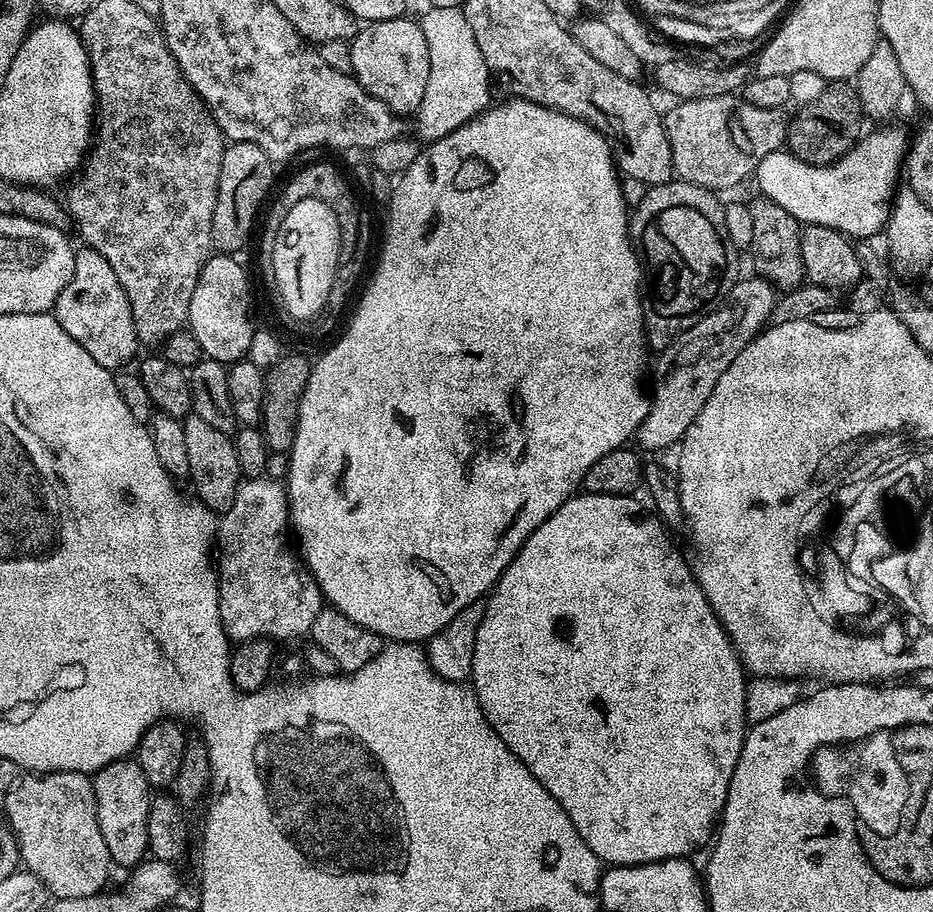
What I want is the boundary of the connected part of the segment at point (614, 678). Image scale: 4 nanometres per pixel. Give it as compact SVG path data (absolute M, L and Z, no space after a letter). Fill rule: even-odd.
M581 491L562 506L558 506L558 510L554 510L554 514L550 514L550 518L546 518L546 522L542 522L542 526L538 526L538 530L534 530L528 535L526 542L520 547L520 553L512 559L510 566L500 575L500 580L484 604L484 617L481 625L478 626L477 638L474 639L473 668L470 677L471 687L482 706L482 714L486 718L486 722L490 722L490 726L498 734L498 738L502 738L502 742L506 742L508 749L522 761L526 770L530 770L530 774L534 774L534 778L538 778L538 782L542 782L542 786L546 786L546 790L550 790L550 794L562 806L562 810L566 810L570 822L574 822L574 830L578 830L578 834L582 834L582 842L586 842L586 846L590 846L590 850L594 850L598 859L608 866L656 864L659 860L688 858L693 855L691 852L695 848L702 847L704 843L707 845L713 839L714 829L723 813L730 778L734 774L734 766L738 766L738 758L742 754L746 735L746 686L748 680L746 675L744 676L746 665L741 653L739 651L736 653L736 648L732 645L731 638L728 637L729 629L720 621L715 610L710 606L702 586L691 570L689 561L687 559L684 561L683 554L676 549L675 542L668 537L670 532L665 527L663 519L651 511L648 511L649 513L640 512L639 502L632 499L636 498L631 495L615 496L614 494L594 494Z

